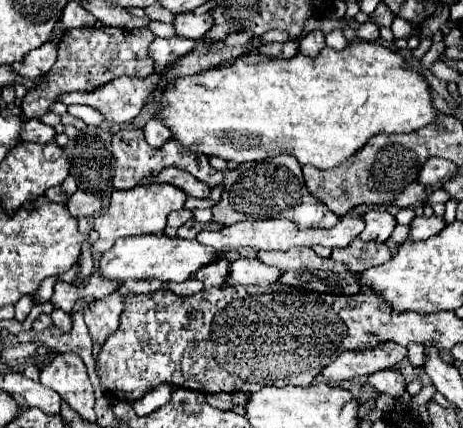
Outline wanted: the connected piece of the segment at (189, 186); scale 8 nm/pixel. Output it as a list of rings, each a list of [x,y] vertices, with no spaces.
[[[174,167],[162,169],[160,175],[150,177],[150,181],[144,181],[144,183],[148,185],[148,183],[160,183],[160,181],[170,183],[170,185],[174,185],[174,187],[178,187],[178,189],[182,189],[188,195],[198,197],[198,199],[208,199],[210,197],[210,187],[206,183],[198,181],[196,177],[192,177],[190,173],[182,171],[182,169],[174,169]]]

